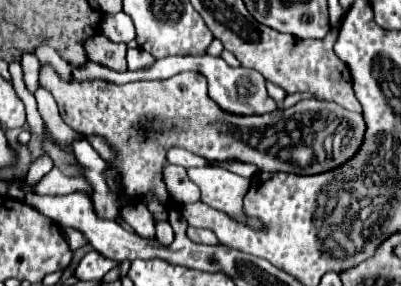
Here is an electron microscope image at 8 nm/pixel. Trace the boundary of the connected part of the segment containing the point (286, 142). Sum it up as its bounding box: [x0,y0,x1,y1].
[40,67,364,209]

